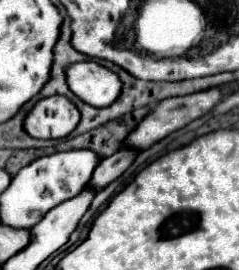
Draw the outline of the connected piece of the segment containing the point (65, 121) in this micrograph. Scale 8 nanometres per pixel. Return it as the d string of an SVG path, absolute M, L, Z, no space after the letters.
M50 96L32 108L24 128L32 138L66 138L78 122L80 112L68 98Z

